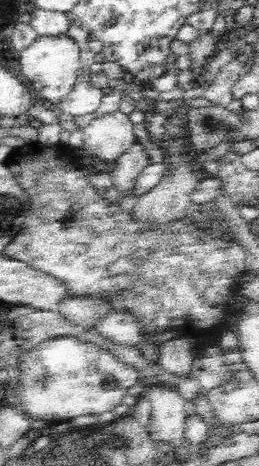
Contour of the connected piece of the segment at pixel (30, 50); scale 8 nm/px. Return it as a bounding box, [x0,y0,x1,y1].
[19,35,82,110]

